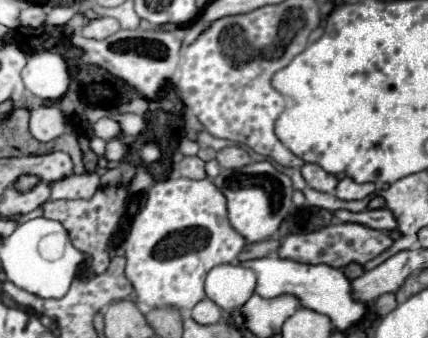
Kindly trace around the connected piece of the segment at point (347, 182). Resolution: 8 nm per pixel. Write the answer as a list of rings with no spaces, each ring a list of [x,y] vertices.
[[[343,177],[337,185],[335,195],[343,201],[353,201],[353,199],[365,199],[375,193],[375,183],[357,183],[351,177]]]

